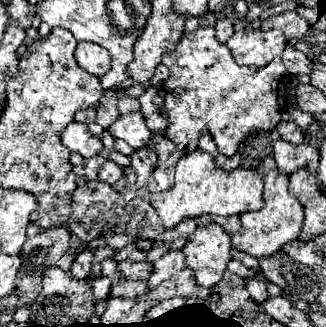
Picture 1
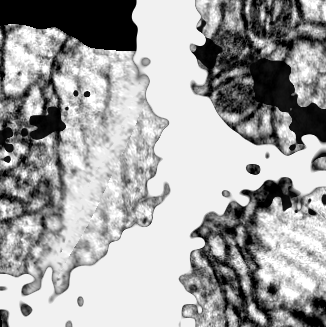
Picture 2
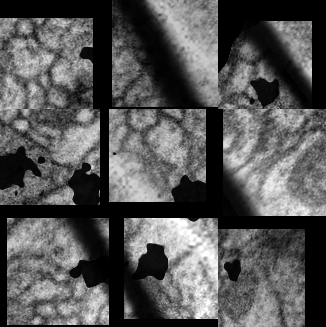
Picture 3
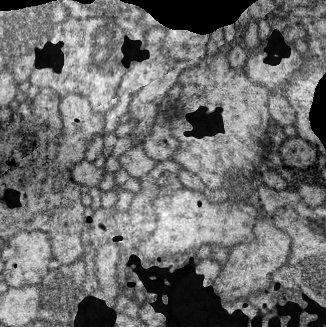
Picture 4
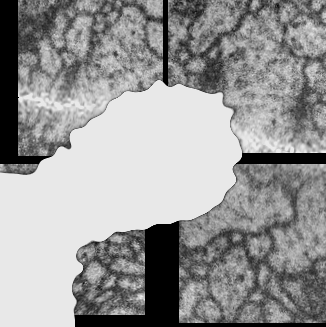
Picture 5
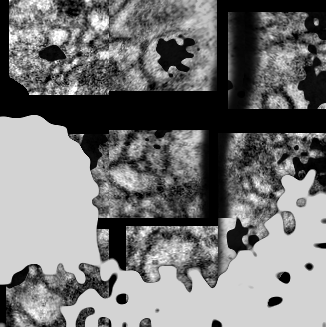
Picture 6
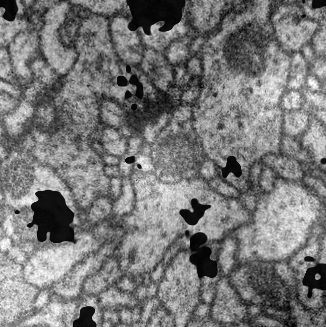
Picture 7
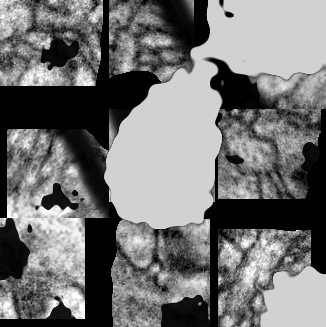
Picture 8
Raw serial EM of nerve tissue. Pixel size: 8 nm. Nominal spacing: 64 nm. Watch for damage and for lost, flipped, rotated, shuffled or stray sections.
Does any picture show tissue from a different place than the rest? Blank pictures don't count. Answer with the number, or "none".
2

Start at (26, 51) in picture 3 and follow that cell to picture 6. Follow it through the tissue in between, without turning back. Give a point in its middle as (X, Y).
(274, 67)

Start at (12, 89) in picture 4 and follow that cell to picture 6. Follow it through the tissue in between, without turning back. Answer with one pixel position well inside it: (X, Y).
(100, 19)

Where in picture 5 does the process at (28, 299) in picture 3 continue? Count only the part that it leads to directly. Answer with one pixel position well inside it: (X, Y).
(120, 266)

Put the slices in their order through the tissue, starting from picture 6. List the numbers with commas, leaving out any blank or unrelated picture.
6, 4, 1, 5, 8, 7, 3

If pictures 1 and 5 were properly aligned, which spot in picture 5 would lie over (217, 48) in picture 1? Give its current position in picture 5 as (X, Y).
(274, 36)

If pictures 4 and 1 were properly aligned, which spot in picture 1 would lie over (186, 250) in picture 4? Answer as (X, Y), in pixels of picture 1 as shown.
(198, 211)

